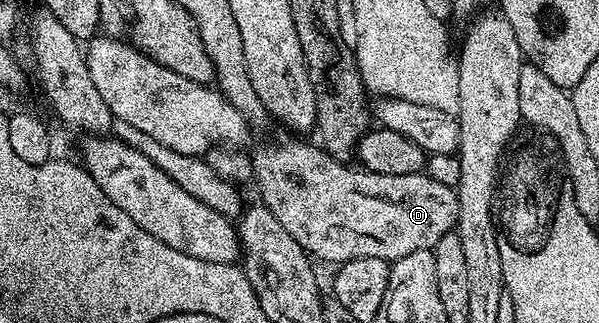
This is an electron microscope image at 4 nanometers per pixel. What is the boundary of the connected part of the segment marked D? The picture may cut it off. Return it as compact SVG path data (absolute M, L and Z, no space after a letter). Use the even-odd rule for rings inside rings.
M271 143L268 147L263 147L259 152L253 155L254 162L254 182L259 182L259 195L261 198L262 206L265 206L269 209L269 213L273 213L273 217L277 217L277 221L281 221L281 226L289 232L293 237L293 241L297 241L297 245L301 245L303 250L307 252L308 255L314 257L316 260L324 259L327 263L335 263L334 265L342 265L348 263L349 261L357 261L361 257L381 257L382 259L388 261L394 261L400 259L401 257L405 257L405 253L417 253L418 251L430 251L437 245L437 241L441 241L441 237L445 237L446 235L452 234L455 231L455 222L457 221L457 217L459 216L459 197L456 191L456 188L450 187L449 185L441 185L441 181L433 181L433 177L426 173L420 173L417 175L386 175L385 173L373 173L372 171L364 171L360 169L358 166L348 165L346 162L337 160L333 158L329 152L324 151L322 146L314 145L315 147L310 147L307 143Z

